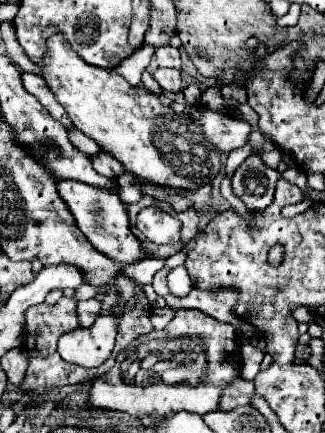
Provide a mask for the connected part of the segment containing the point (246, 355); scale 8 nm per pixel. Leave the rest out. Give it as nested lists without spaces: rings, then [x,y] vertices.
[[[244,339],[242,341],[242,365],[244,365],[244,379],[254,379],[256,373],[260,371],[260,363],[262,363],[264,353],[256,347],[254,341]]]

